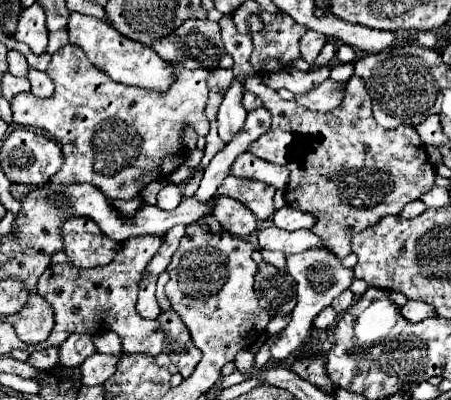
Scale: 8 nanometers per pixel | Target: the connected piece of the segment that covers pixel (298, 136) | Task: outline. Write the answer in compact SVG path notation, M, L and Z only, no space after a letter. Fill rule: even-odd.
M223 16L219 28L225 50L235 60L235 76L247 74L243 80L245 90L259 96L273 116L271 128L249 146L249 152L261 160L289 168L291 176L285 190L287 204L317 218L311 232L321 236L335 256L349 256L351 238L357 232L377 224L377 220L389 214L399 214L407 202L419 200L429 188L433 188L435 170L417 130L411 126L399 126L395 130L381 128L373 118L371 100L365 82L359 76L349 80L345 98L335 110L307 110L295 100L283 100L275 90L261 82L259 74L253 74L255 70L249 64L253 50L251 36L239 34L231 16Z

